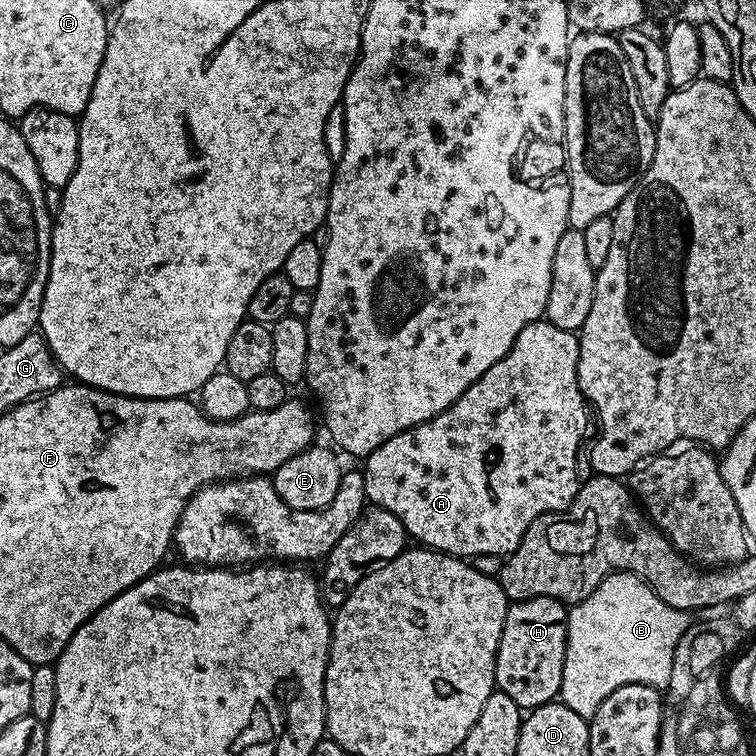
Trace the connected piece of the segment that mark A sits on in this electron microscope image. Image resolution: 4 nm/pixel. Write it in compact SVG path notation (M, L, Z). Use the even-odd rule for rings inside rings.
M547 318L527 324L514 338L514 346L510 346L508 353L498 362L494 362L494 366L490 366L490 370L486 370L486 374L482 374L482 378L478 378L478 382L471 384L445 412L439 412L434 418L416 424L413 428L407 428L405 432L399 432L366 457L363 461L362 471L368 504L390 510L390 514L394 514L394 518L398 518L398 522L402 522L404 531L417 545L431 548L434 552L444 552L448 556L461 558L471 558L478 554L507 557L509 552L516 549L518 542L522 542L522 534L526 534L530 522L534 522L547 512L566 510L576 497L578 487L576 455L580 452L580 439L583 438L584 431L588 428L588 416L590 420L584 393L581 392L580 383L576 377L579 357L580 337L577 333L558 330L558 326L551 324Z

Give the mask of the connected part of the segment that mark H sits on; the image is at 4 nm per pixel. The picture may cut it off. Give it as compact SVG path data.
M539 596L509 603L496 651L496 688L510 694L521 710L551 704L560 695L568 640L568 608L560 600Z

